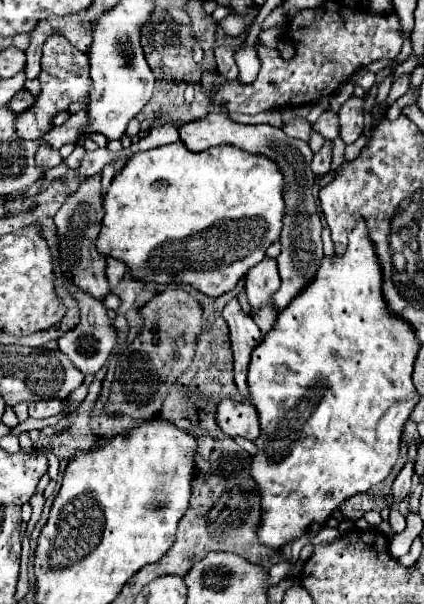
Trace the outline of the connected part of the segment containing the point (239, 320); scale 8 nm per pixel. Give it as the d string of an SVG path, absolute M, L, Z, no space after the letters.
M233 298L223 308L225 322L229 326L229 338L231 338L231 350L233 350L233 370L235 370L235 384L245 400L249 400L249 388L247 388L247 366L251 360L251 350L257 342L261 342L263 334L253 322L251 316L247 316L237 298Z

